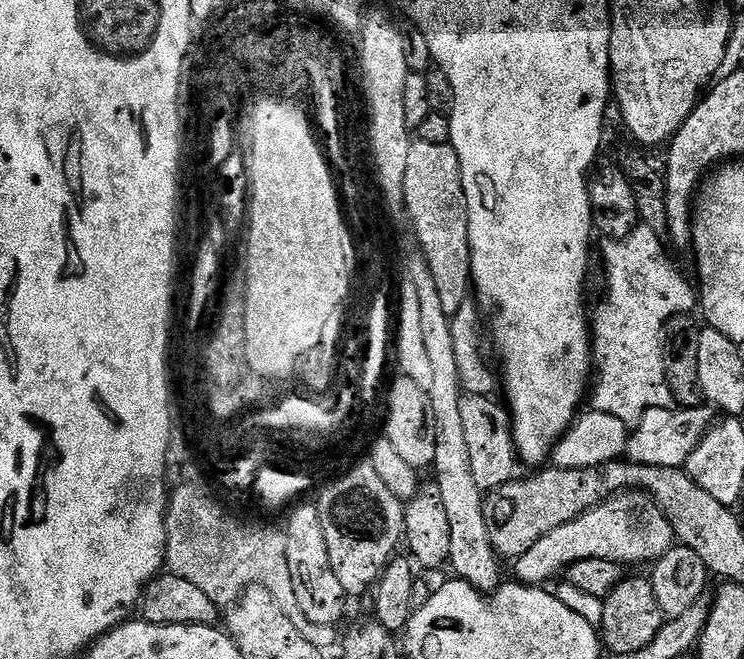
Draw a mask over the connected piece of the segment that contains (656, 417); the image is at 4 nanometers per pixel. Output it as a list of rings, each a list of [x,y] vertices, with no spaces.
[[[711,407],[698,408],[647,408],[642,418],[631,429],[626,445],[626,456],[633,464],[648,466],[670,466],[683,468],[698,442],[702,440],[714,423]]]

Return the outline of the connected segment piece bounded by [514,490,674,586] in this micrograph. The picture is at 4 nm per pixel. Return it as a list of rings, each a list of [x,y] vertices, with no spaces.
[[[643,490],[617,492],[611,498],[586,509],[580,516],[550,530],[526,554],[515,557],[515,579],[521,584],[543,585],[543,580],[563,573],[569,565],[582,558],[606,558],[624,566],[626,562],[655,562],[674,546],[672,523],[651,494]]]

